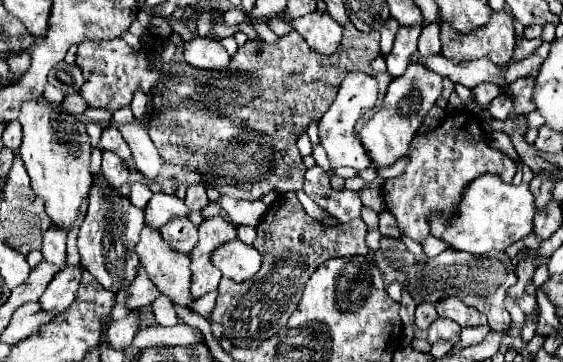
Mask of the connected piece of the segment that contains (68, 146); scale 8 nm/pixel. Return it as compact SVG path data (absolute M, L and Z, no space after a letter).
M28 100L26 104L22 104L18 116L24 128L20 154L32 180L32 190L46 202L46 214L54 224L72 228L74 220L78 218L78 208L88 196L92 184L92 176L88 170L92 146L82 122L64 122L58 120L58 114L60 112L54 110L48 102Z

